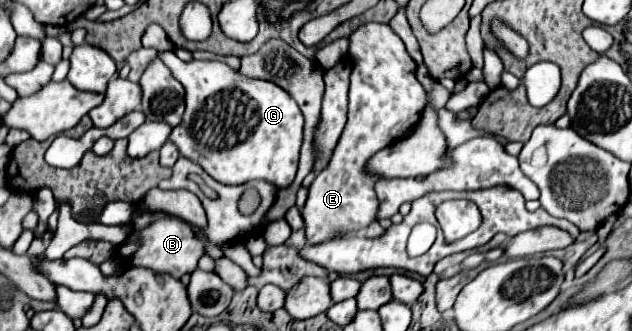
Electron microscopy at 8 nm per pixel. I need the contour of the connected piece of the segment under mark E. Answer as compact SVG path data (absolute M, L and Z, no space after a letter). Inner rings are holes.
M366 23L348 41L348 59L352 63L348 123L326 169L310 185L308 201L302 209L310 245L354 235L376 219L378 199L374 183L378 177L368 177L364 165L376 151L402 139L418 123L426 105L424 89L416 79L416 63L406 53L402 39L388 25Z

